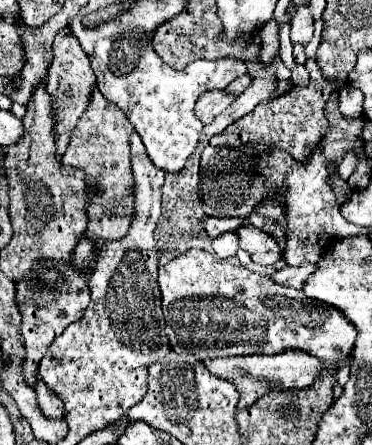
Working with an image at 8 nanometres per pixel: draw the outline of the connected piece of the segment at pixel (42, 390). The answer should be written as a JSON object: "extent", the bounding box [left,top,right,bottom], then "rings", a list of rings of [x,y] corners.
{"extent":[37,372,65,416],"rings":[[[37,372],[37,400],[39,400],[39,406],[43,410],[45,416],[63,416],[65,414],[65,404],[63,404],[63,398],[51,390],[45,382],[43,382],[43,376]]]}

